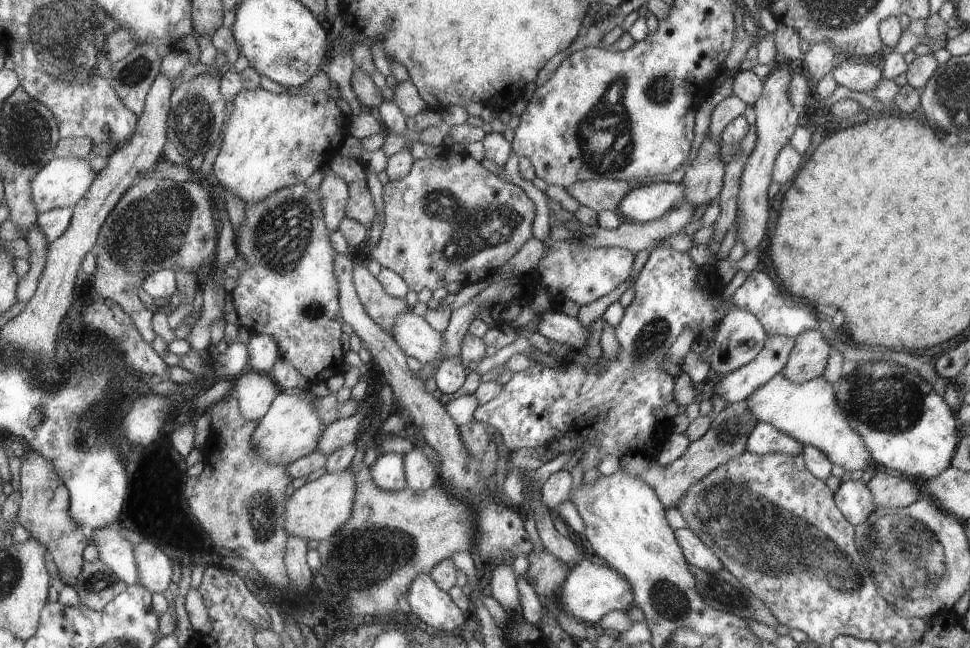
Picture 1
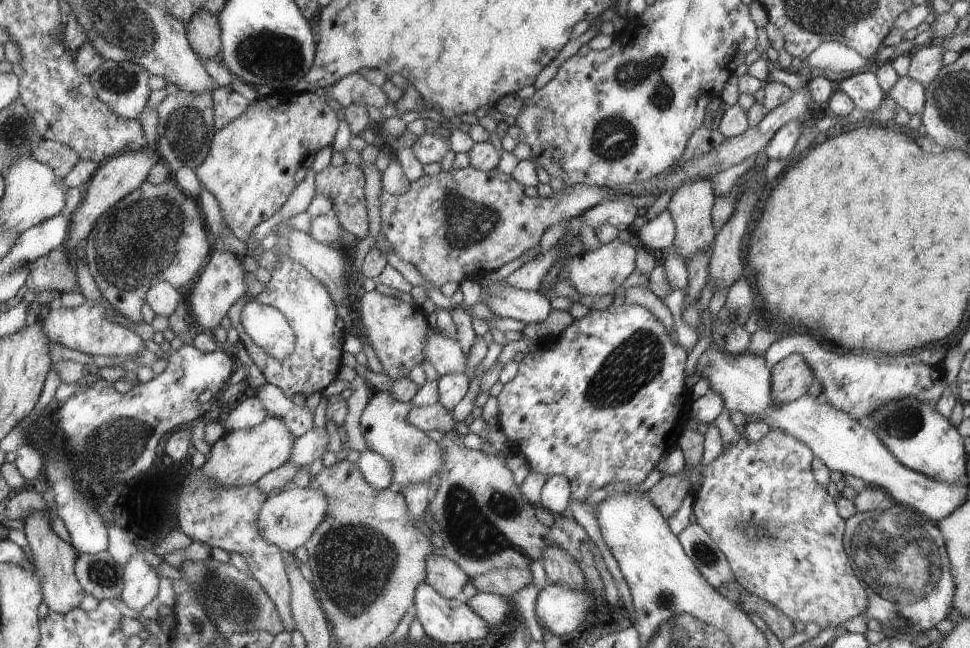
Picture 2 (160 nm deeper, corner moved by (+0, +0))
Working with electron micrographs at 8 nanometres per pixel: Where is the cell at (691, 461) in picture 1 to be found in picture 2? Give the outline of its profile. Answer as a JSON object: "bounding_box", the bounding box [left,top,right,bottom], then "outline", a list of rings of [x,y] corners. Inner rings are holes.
{"bounding_box":[645,466,689,518],"outline":[[[685,466],[685,473],[682,476],[664,475],[658,484],[645,492],[650,502],[658,508],[664,518],[670,518],[676,514],[684,502],[688,500],[689,470]]]}

